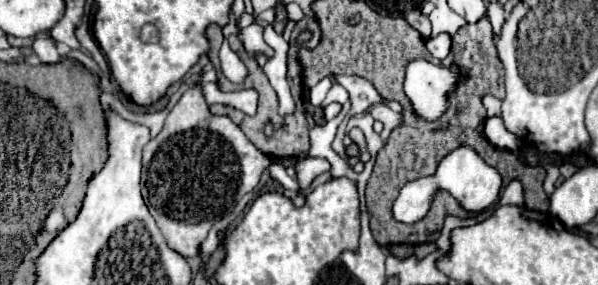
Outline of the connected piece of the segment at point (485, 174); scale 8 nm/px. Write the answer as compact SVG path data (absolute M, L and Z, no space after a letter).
M460 144L458 148L450 150L438 164L438 176L430 176L430 178L418 178L414 182L408 182L396 202L394 202L394 218L398 222L404 222L404 224L410 224L410 216L406 216L406 204L410 204L410 200L432 200L432 192L434 188L440 188L440 190L446 190L450 192L468 212L482 212L486 210L488 206L492 206L496 200L498 200L498 194L500 194L500 188L502 188L502 178L498 174L496 168L490 168L480 156L478 152L474 152L474 148L466 146L466 144Z

